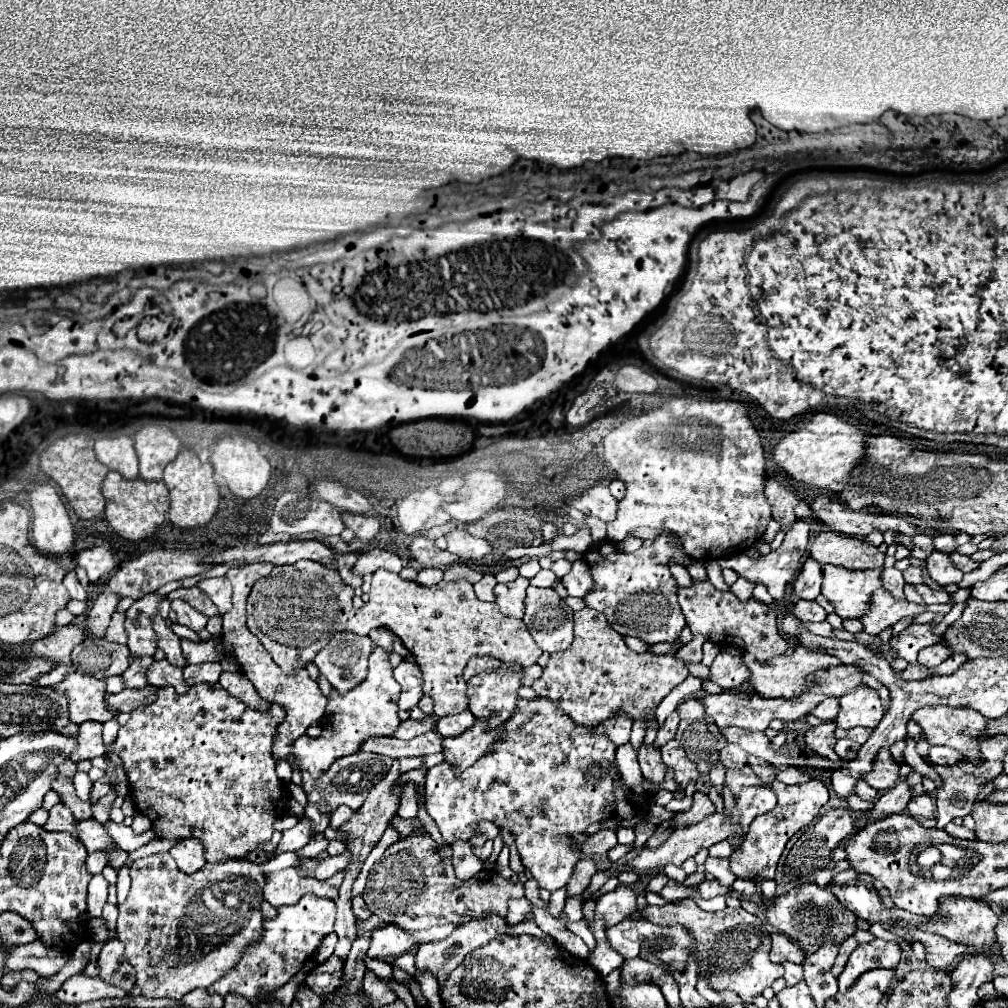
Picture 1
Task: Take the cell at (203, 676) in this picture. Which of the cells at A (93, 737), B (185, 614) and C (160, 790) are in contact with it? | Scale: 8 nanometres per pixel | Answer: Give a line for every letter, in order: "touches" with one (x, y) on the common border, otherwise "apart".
A: apart
B: apart
C: touches (204, 682)

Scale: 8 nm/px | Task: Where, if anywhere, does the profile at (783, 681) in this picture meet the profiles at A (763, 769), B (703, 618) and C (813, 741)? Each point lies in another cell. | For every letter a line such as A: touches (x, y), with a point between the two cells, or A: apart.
A: apart
B: touches (765, 660)
C: apart

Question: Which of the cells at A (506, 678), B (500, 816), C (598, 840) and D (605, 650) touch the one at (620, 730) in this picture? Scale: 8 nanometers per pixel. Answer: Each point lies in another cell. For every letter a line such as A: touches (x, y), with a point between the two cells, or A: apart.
A: apart
B: touches (608, 735)
C: apart
D: touches (618, 711)

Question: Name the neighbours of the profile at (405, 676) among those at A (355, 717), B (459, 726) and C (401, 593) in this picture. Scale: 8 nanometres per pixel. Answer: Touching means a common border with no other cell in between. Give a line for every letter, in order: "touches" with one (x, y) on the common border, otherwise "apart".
A: touches (400, 686)
B: apart
C: touches (422, 679)

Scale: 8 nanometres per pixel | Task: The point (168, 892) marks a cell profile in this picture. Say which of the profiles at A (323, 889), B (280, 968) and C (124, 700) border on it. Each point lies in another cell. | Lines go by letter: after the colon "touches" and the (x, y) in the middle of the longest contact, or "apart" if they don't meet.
A: touches (261, 887)
B: touches (240, 955)
C: apart

